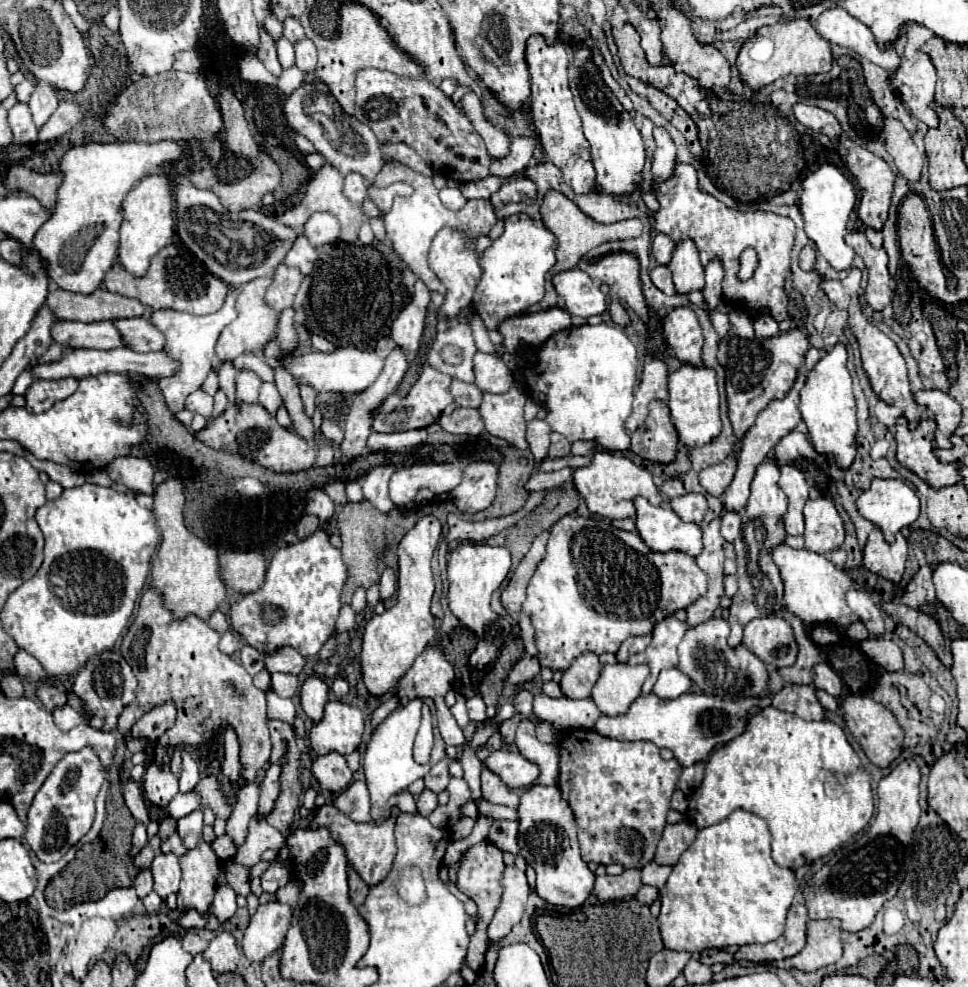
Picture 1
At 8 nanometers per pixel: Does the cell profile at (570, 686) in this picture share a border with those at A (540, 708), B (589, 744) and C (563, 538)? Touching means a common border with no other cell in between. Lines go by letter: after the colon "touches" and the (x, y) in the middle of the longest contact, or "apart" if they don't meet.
A: touches (576, 699)
B: apart
C: touches (579, 656)

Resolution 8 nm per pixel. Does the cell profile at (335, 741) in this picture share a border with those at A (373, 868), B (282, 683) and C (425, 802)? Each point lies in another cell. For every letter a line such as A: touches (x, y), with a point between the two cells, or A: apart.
A: apart
B: apart
C: apart

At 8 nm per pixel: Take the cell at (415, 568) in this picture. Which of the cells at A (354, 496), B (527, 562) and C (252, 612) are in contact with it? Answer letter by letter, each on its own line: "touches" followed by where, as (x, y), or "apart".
A: apart
B: apart
C: apart

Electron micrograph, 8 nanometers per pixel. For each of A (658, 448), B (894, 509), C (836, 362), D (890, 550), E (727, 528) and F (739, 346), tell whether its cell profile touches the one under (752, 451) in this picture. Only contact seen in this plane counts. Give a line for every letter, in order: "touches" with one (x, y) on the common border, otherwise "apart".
A: apart
B: apart
C: touches (799, 398)
D: apart
E: touches (732, 511)
F: touches (766, 406)

